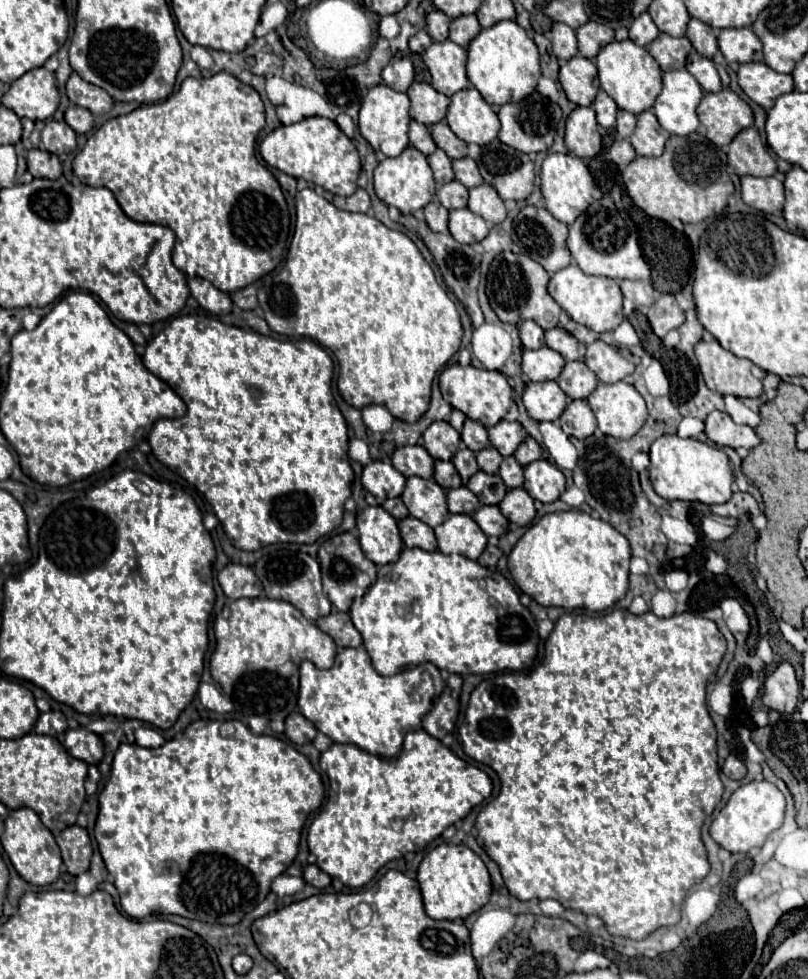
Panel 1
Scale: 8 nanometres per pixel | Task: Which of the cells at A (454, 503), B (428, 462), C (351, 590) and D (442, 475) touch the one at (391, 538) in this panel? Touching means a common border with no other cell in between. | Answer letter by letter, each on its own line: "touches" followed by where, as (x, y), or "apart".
A: apart
B: apart
C: touches (364, 552)
D: apart

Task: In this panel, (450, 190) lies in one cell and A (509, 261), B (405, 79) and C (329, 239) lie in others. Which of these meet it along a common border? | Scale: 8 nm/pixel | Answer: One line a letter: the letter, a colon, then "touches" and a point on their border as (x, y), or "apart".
A: apart
B: apart
C: apart

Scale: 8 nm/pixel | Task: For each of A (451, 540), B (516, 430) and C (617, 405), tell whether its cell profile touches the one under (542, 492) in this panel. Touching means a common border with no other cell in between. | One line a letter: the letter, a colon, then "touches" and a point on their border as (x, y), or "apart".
A: apart
B: apart
C: apart

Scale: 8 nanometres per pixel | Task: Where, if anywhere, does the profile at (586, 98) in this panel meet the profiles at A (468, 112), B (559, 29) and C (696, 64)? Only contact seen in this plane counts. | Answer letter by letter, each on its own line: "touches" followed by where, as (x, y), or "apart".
A: apart
B: touches (569, 58)
C: apart

